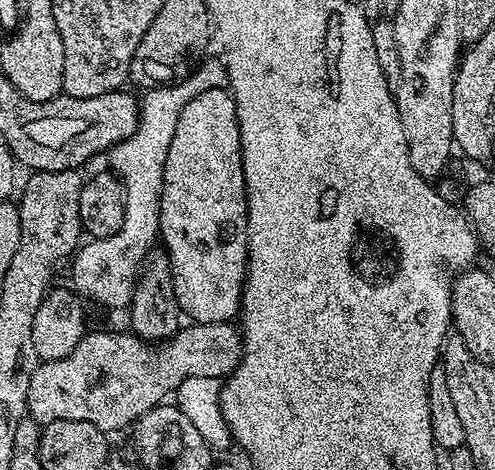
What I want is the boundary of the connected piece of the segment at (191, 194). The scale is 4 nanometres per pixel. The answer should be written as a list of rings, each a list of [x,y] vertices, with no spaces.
[[[225,87],[207,89],[207,93],[199,93],[191,101],[187,101],[183,113],[179,113],[179,121],[175,124],[175,138],[171,141],[171,149],[167,149],[167,165],[163,169],[163,189],[161,190],[161,229],[159,232],[163,250],[169,257],[170,269],[173,272],[174,297],[180,310],[194,323],[228,323],[238,318],[241,310],[241,293],[245,289],[245,272],[249,266],[249,202],[245,196],[245,170],[241,156],[241,130],[237,106],[232,94]]]

